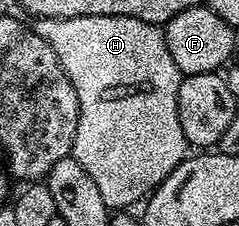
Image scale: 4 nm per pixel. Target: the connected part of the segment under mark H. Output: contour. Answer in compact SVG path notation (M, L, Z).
M83 16L82 18L39 18L34 24L36 32L50 45L66 78L74 86L74 94L78 94L78 124L72 143L72 159L94 178L98 191L102 193L102 202L110 210L128 210L133 206L135 200L143 201L145 197L156 191L156 187L173 172L186 158L190 145L186 137L182 134L182 122L178 122L178 86L182 79L178 66L174 66L174 58L170 58L170 50L164 41L164 33L157 25L147 24L138 18L126 18L125 16Z

